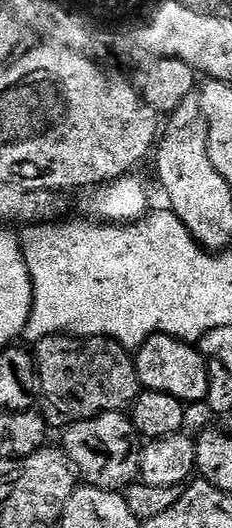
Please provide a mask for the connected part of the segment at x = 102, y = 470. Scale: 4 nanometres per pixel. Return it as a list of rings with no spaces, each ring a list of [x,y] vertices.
[[[116,410],[75,422],[64,427],[65,455],[73,463],[80,481],[86,486],[98,486],[104,490],[124,491],[138,481],[141,472],[142,439],[137,433],[132,417],[128,413]]]

